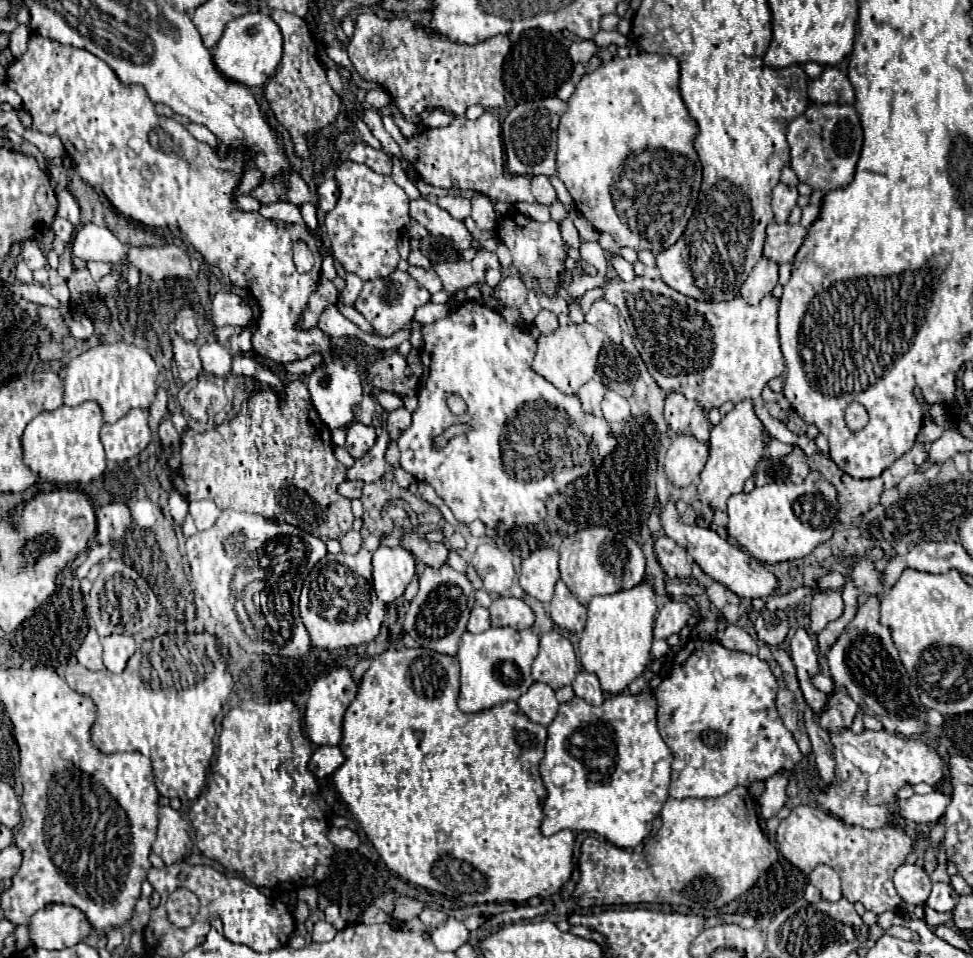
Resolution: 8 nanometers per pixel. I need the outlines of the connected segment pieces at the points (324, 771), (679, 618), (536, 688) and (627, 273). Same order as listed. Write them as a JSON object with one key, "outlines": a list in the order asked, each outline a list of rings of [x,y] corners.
{"outlines":[[[[317,747],[309,759],[309,771],[315,777],[323,779],[323,777],[331,775],[337,767],[341,767],[343,761],[345,761],[345,757],[339,747]]],[[[679,601],[665,603],[655,619],[655,629],[653,629],[655,639],[667,639],[669,635],[679,633],[687,625],[689,615],[691,609],[687,603],[679,603]]],[[[533,683],[529,691],[517,699],[517,705],[533,723],[545,727],[555,719],[559,707],[555,699],[555,691],[545,683]]],[[[613,255],[613,257],[611,257],[611,265],[615,267],[617,275],[619,275],[623,281],[633,281],[633,279],[635,279],[633,265],[631,265],[629,261],[625,261],[623,257],[619,257],[619,255]]]]}

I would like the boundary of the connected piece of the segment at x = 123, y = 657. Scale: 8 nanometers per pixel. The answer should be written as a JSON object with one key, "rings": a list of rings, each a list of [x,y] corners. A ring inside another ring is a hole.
{"rings":[[[107,635],[103,637],[103,661],[105,667],[111,673],[121,673],[129,661],[129,657],[135,653],[137,645],[133,641],[133,637],[129,635]]]}

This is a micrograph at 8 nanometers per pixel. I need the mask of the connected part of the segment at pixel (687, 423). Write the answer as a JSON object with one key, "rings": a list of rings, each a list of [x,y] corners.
{"rings":[[[669,393],[665,399],[665,421],[675,433],[693,435],[697,441],[709,441],[709,419],[697,401],[685,399],[681,393]]]}

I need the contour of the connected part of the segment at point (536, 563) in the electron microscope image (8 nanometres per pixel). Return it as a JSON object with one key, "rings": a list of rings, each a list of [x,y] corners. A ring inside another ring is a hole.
{"rings":[[[551,547],[533,551],[521,567],[521,587],[527,595],[535,597],[541,603],[549,603],[553,597],[553,587],[559,581],[557,569],[559,555]]]}

